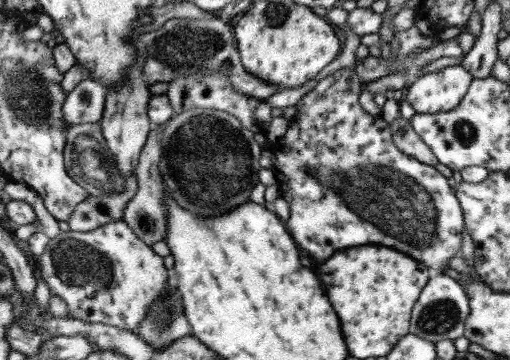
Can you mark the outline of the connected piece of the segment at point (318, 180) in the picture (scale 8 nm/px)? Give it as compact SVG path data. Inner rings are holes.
M352 67L337 70L334 74L323 78L309 93L307 93L296 105L298 114L289 121L289 131L275 144L275 165L273 166L274 174L278 181L280 189L279 195L285 199L292 211L291 217L287 224L290 232L294 235L295 240L301 247L303 245L303 253L311 253L315 259L319 259L321 263L325 263L327 259L331 259L337 251L345 249L345 247L357 247L357 245L387 245L393 249L399 249L401 253L407 253L411 257L415 257L417 261L423 261L428 269L433 273L449 270L447 260L456 256L461 250L462 236L461 233L465 227L464 215L460 206L456 192L447 184L447 178L443 176L432 165L427 165L422 161L412 158L410 154L403 153L395 144L393 133L389 131L387 121L380 116L371 117L367 115L361 105L359 105L359 76L354 72Z

